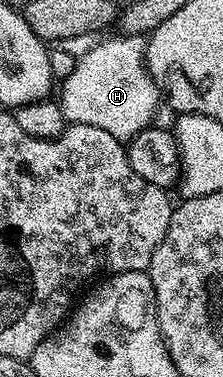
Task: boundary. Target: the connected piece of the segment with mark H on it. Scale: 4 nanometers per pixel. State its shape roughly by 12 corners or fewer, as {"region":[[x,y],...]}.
{"region":[[114,34],[75,59],[67,122],[123,142],[151,127],[146,40]]}

